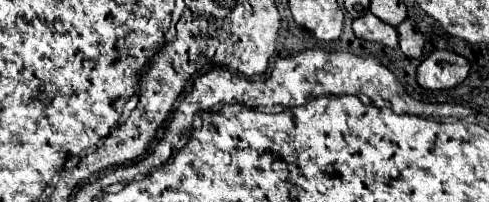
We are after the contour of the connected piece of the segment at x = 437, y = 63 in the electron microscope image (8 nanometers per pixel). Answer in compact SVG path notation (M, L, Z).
M433 51L417 67L417 83L423 89L451 89L463 83L469 73L469 61L451 51Z

